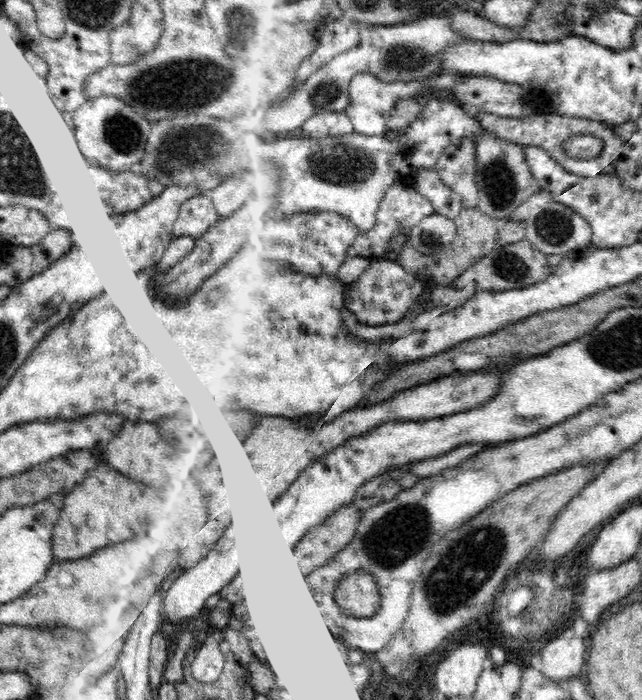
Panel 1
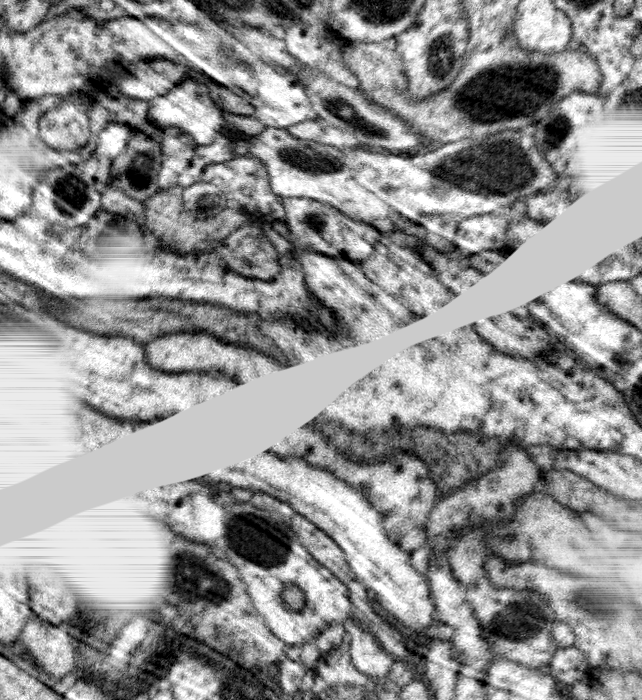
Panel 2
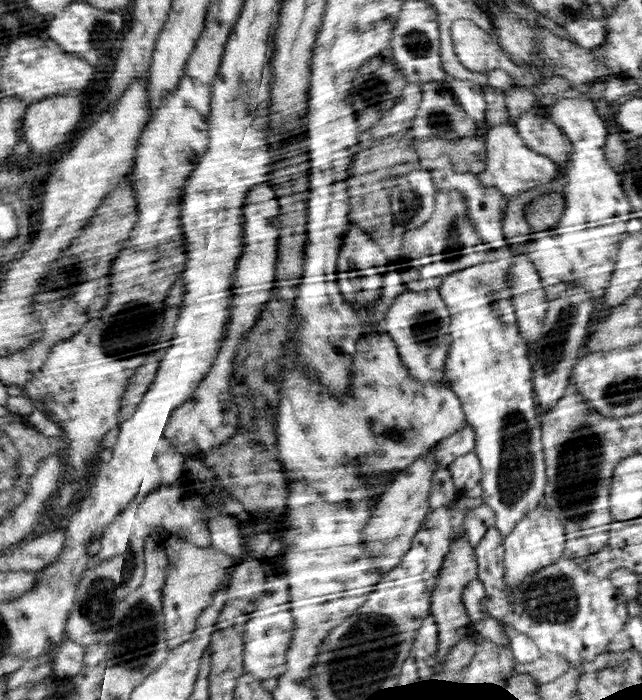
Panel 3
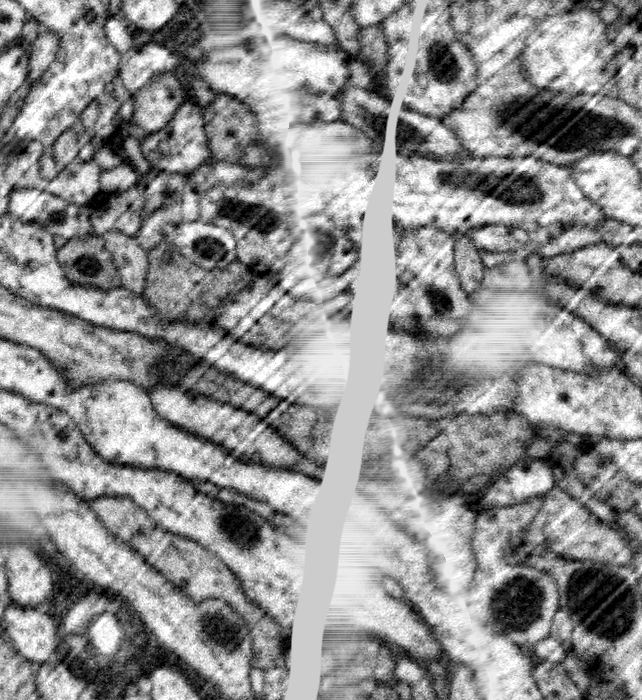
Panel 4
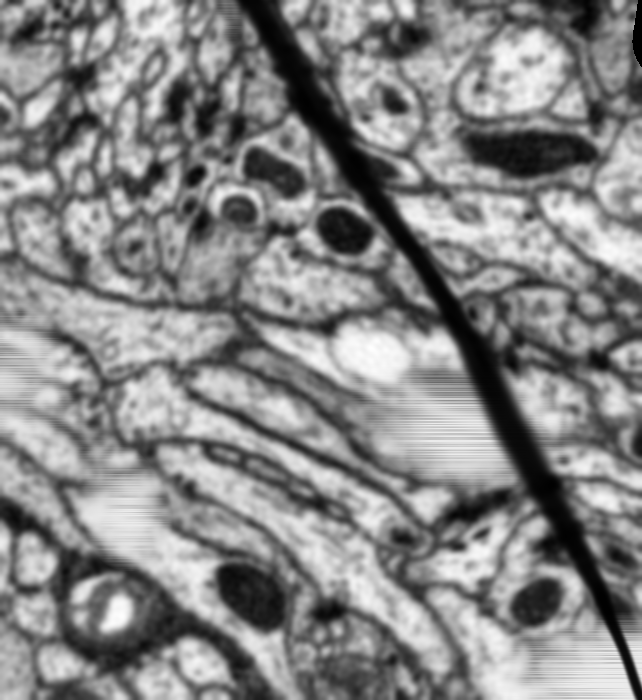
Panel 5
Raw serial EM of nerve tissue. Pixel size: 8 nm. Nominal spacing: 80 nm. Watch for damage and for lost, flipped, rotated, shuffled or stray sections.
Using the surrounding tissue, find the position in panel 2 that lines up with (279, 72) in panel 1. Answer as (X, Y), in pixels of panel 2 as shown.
(384, 90)

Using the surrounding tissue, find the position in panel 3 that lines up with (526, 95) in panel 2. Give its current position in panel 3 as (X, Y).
(574, 482)

